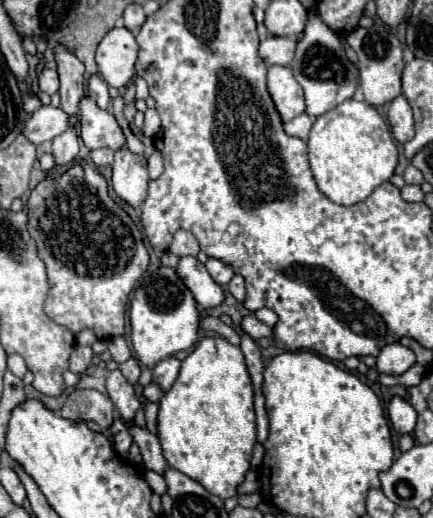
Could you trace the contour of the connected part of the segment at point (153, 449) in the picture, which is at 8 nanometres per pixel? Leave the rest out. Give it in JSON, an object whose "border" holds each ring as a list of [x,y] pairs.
{"border":[[[126,422],[126,428],[130,432],[130,436],[134,438],[134,442],[140,446],[140,452],[142,452],[142,458],[144,458],[144,466],[148,470],[154,470],[154,472],[164,472],[164,468],[168,466],[164,456],[162,456],[162,448],[160,448],[160,442],[158,442],[158,436],[148,432],[146,428],[140,428],[136,422]]]}

